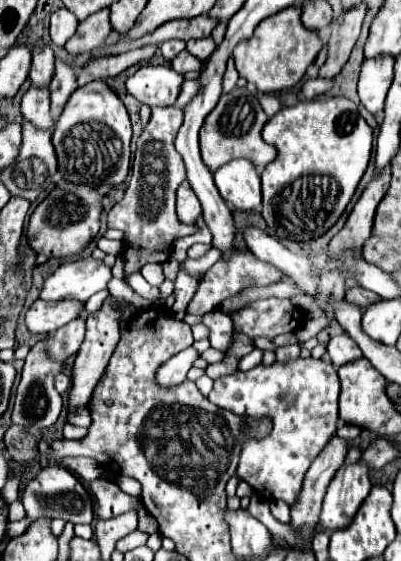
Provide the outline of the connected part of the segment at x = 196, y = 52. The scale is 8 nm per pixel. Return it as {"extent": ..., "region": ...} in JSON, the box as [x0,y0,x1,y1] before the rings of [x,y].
{"extent":[186,38,216,62],"region":[[[212,38],[188,40],[188,42],[186,42],[186,50],[188,50],[192,56],[200,58],[200,62],[206,62],[206,60],[210,58],[210,54],[214,52],[214,48],[216,48],[216,44],[214,44]]]}

